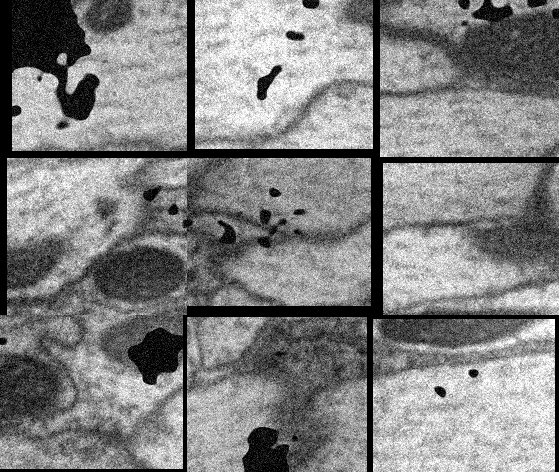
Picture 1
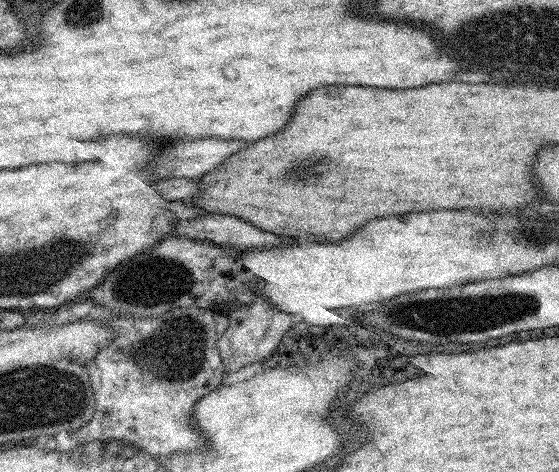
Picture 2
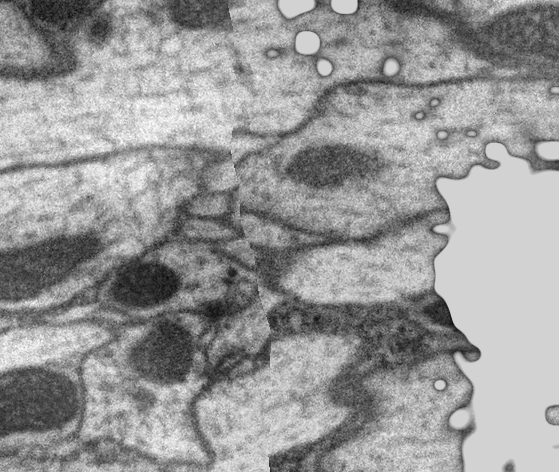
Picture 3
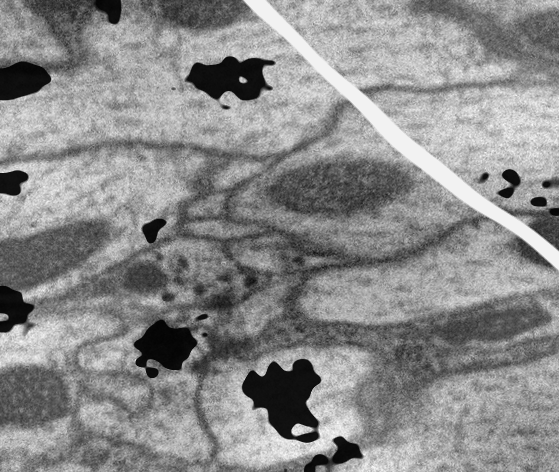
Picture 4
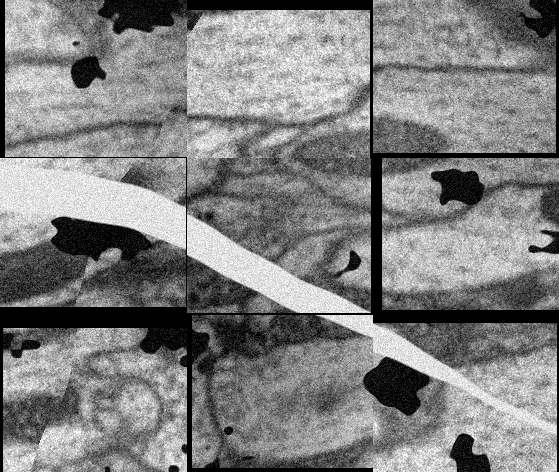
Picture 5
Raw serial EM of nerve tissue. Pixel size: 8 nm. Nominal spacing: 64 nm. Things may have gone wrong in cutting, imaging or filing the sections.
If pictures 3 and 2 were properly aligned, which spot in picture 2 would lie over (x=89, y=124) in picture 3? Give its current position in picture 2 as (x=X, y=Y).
(x=74, y=105)

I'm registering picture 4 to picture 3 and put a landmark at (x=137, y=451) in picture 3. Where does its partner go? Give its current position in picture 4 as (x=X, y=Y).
(x=129, y=446)

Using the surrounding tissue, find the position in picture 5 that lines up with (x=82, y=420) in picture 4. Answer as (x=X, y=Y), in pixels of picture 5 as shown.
(x=94, y=426)

